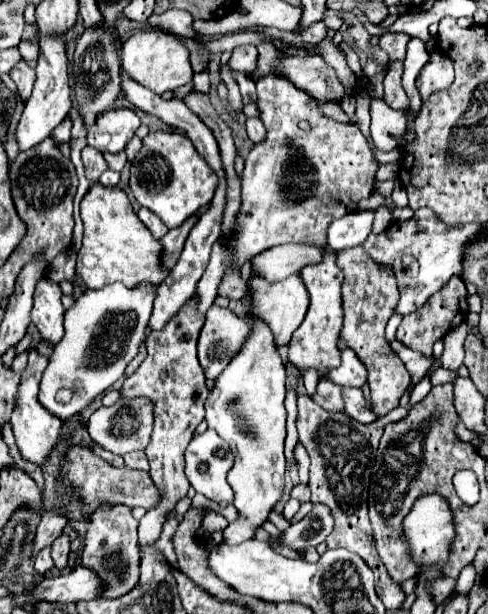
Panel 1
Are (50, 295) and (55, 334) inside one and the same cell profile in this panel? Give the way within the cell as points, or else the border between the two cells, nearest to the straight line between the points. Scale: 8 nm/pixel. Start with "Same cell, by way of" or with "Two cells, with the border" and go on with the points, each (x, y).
Same cell, by way of (54, 315)

